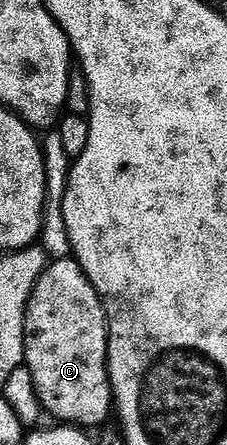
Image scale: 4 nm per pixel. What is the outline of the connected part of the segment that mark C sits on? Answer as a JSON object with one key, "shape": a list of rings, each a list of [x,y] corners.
{"shape":[[[76,258],[68,260],[55,260],[46,267],[45,273],[37,280],[35,290],[29,299],[29,309],[25,311],[25,363],[34,378],[34,386],[37,388],[37,396],[42,409],[53,416],[58,416],[58,421],[68,422],[73,426],[89,426],[85,424],[97,424],[101,426],[110,419],[109,410],[114,407],[113,390],[109,383],[109,321],[105,311],[104,303],[97,292],[91,286],[87,274],[81,269],[81,263]]]}

